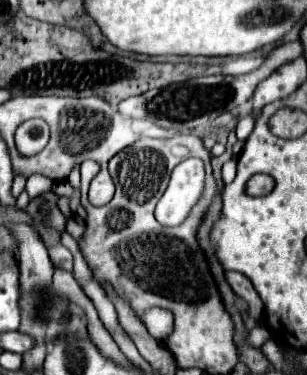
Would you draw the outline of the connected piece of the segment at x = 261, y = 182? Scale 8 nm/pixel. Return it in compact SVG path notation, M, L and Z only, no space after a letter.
M256 174L256 176L250 178L250 182L246 186L248 186L248 194L250 196L262 196L268 194L275 184L270 180L270 176Z

